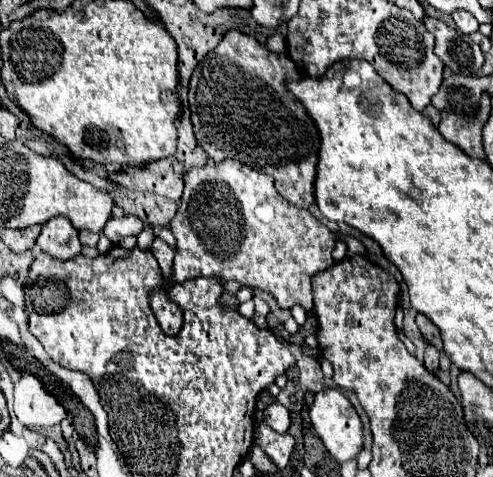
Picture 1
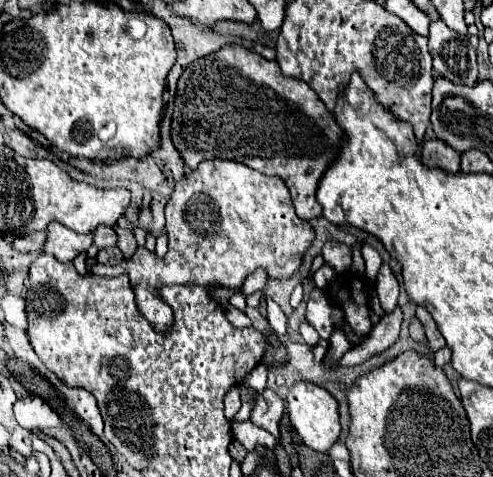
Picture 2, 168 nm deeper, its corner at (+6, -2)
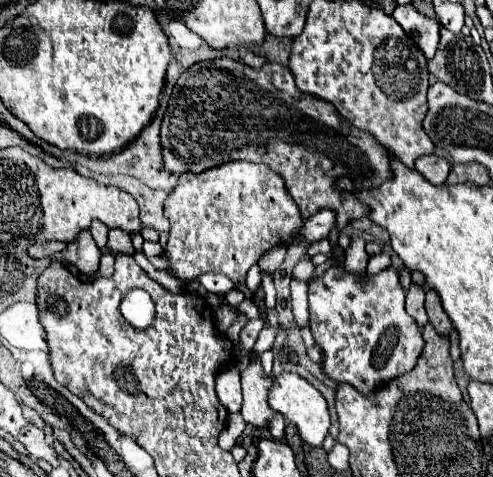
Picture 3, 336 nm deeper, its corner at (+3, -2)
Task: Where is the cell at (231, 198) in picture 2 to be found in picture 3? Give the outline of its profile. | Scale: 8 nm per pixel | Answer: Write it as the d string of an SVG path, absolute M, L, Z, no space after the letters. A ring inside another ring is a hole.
M224 163L202 173L182 173L178 185L164 203L164 215L170 221L170 239L164 247L168 267L182 283L192 283L204 273L222 273L236 285L246 285L248 269L272 247L290 245L302 227L302 213L292 201L282 175L256 163Z

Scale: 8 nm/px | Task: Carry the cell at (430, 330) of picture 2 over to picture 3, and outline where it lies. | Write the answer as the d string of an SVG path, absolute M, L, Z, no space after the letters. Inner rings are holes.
M426 291L426 313L430 317L430 323L434 325L434 329L440 335L450 335L452 331L452 323L448 319L448 315L444 315L444 309L440 307L440 299L436 299L434 291Z

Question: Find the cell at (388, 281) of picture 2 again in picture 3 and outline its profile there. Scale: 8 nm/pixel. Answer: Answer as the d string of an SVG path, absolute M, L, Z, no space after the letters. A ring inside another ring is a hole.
M332 265L308 283L310 331L326 355L322 367L330 379L350 383L368 395L388 379L412 371L424 341L416 323L404 311L404 297L398 273L392 267L380 271L376 277L366 275L364 281L356 281L354 275Z

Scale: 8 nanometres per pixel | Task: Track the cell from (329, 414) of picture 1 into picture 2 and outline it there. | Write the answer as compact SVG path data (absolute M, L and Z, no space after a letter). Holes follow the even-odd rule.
M297 381L289 393L287 393L287 415L299 437L307 447L319 453L327 453L327 449L339 439L341 425L339 425L339 411L337 411L337 401L329 391L323 387L309 383L309 381Z

